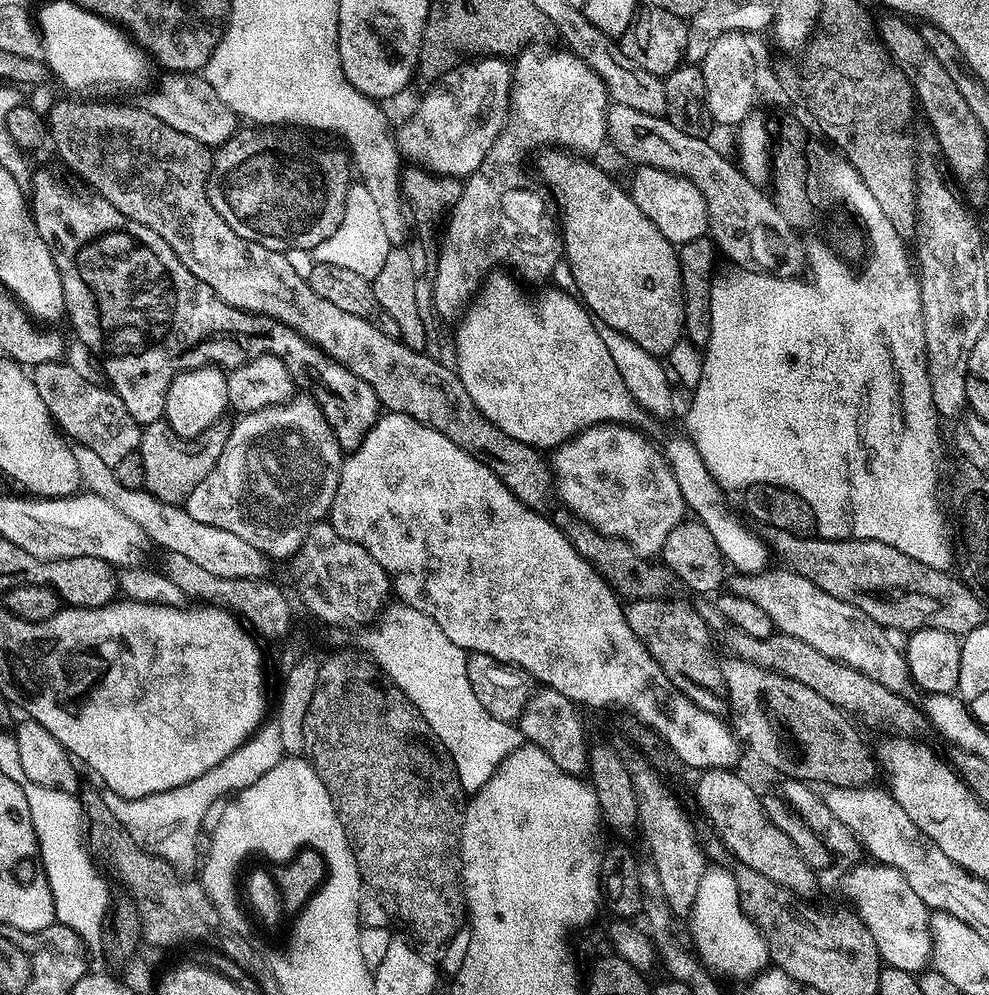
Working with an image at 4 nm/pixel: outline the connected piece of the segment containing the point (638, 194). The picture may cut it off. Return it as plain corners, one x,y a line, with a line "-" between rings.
640,166
635,171
636,173
632,176
632,184
630,183
634,206
638,206
638,210
642,210
642,214
646,214
646,218
650,218
650,222
654,222
654,226
658,226
662,238
679,246
709,235
706,198
702,194
702,190
698,190
698,186
694,186
694,182
661,168

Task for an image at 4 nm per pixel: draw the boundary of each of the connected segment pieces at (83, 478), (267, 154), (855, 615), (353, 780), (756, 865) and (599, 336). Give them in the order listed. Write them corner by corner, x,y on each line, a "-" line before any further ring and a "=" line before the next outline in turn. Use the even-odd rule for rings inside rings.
73,443
72,453
74,462
78,462
80,483
87,491
98,498
106,498
110,506
122,510
126,518
138,522
145,537
156,544
161,544
168,554
186,554
190,562
202,566
209,574
218,574
218,578
234,578
235,580
263,580
269,575
269,557
262,554
250,542
242,542
238,534
230,534
230,530
218,530
216,526
206,526
204,522
197,522
190,518
187,507
178,504
166,504
156,500
152,495
143,490
130,490
124,488
116,477
115,467
102,462
102,457
90,450
90,446
=
288,126
241,127
235,136
215,149
212,173
208,175
208,197
226,218
226,226
250,242
258,242
275,252
287,253
295,248
311,250
318,242
326,242
338,226
346,210
348,187
354,183
354,165
343,147
307,140
305,133
=
788,568
782,570
761,571
753,575
733,575
730,588
742,598
750,598
756,606
766,610
773,629
777,633
793,636
806,646
814,646
826,658
834,658
838,662
848,664
854,670
866,674
866,678
874,678
874,682
882,682
886,690
904,694
910,688
908,662
905,653
891,640
889,629
874,622
870,614
862,614
858,606
850,606
850,602
842,602
842,598
834,598
826,594
810,578
802,578
802,574
=
332,652
328,657
323,657
318,674
317,689
314,690
314,698
311,699
309,710
306,712
303,727
303,737
305,738
303,755
314,766
318,778
322,778
322,786
326,786
326,790
334,802
338,818
348,835
352,853
358,862
361,881
375,893
382,906
388,911
389,917
395,923
397,920
404,927
405,933
403,932
403,935
411,941
418,955
436,962
443,957
448,943
466,924
466,901
460,866
460,831
464,821
462,800
460,804
462,789
452,761
448,758
448,753
441,749
434,730
430,730
426,718
422,718
420,708
410,702
410,698
405,692
396,696
396,691
392,692
395,687
395,684
382,678
382,673
375,659
368,657
367,660
360,652
=
731,767
707,768
696,777
696,804
712,823
720,840
740,859
743,867
754,870
776,884
783,884
801,894
812,884
814,872
803,860
795,844
778,826
770,822
763,810
761,793
756,793
=
496,280
490,284
491,282
479,293
474,304
476,312
467,313
463,322
459,325
461,328
458,334
454,371
459,376
462,386
466,386
466,394
470,394
470,398
474,398
474,406
478,406
480,413
486,418
490,418
490,422
494,422
494,426
498,426
503,432
510,434
510,438
518,438
518,442
526,442
531,448
555,450
561,444
567,443
568,440
575,439
580,432
595,427
596,424
611,422
623,426
640,426
638,424
646,420
644,409
638,406
638,402
632,397
630,390
626,390
626,382
618,374
618,366
612,364
614,362
614,351
611,347
608,348
607,342
604,341
603,334
605,335
605,333
597,326
592,313
584,307
575,295
565,295
559,290
551,290
552,292
542,293
537,304
527,305
522,302
519,294
506,281

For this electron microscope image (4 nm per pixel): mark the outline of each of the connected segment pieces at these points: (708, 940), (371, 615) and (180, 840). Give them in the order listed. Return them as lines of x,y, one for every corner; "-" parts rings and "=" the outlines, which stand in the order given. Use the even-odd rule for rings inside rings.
716,868
713,872
712,869
705,871
702,881
704,892
698,892
690,917
692,936
696,939
696,955
713,973
725,972
728,976
744,976
743,978
755,976
769,963
768,944
755,920
740,903
740,890
735,875
724,868
=
321,522
308,531
308,537
296,553
294,563
300,567
300,596
305,606
324,624
333,624
336,628
360,628
370,623
380,611
381,615
389,603
388,592
390,596
393,586
387,570
378,566
378,562
374,562
374,558
370,558
370,554
358,546
358,542
342,538
342,534
338,534
331,523
=
199,775
194,781
175,787
174,790
134,799
134,804
124,808
124,820
132,820
132,831
129,834
135,844
168,860
173,867
183,868
198,860
195,835
201,829
202,816
212,802
212,788

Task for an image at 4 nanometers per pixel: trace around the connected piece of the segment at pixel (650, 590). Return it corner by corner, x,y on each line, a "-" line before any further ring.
579,518
573,521
573,524
567,525
566,528
568,541
574,546
574,550
578,550
578,554
588,564
591,564
621,597
630,596
628,598
647,600
649,597
656,598
661,595
660,591
664,588
666,572
659,563
638,556
626,541
618,539
617,536
608,536
605,532
600,532
595,526

